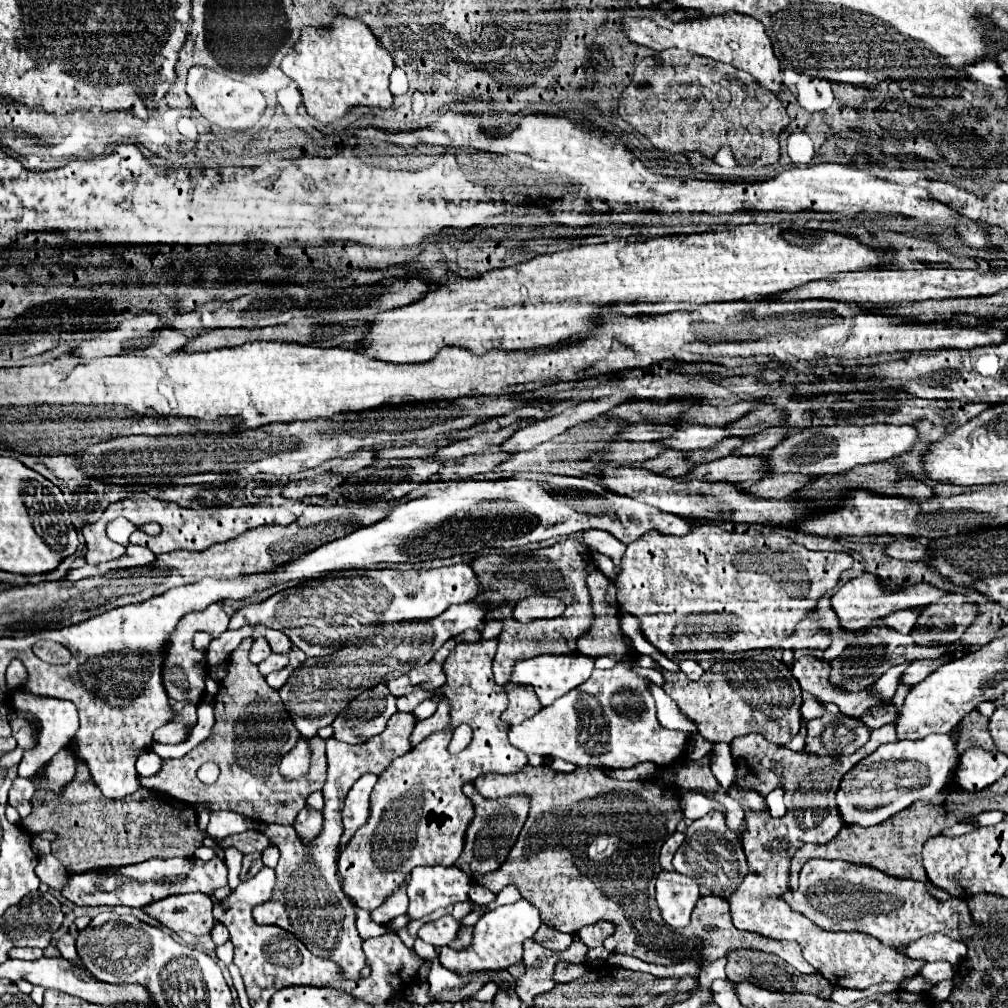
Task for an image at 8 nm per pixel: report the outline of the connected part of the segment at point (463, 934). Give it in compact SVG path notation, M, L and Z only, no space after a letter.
M462 926L458 932L456 939L449 944L449 947L455 950L465 949L465 947L468 947L471 944L472 935L472 926Z

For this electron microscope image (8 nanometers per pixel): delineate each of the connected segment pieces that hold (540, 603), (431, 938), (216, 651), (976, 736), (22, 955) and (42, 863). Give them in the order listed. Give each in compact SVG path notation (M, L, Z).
M533 595L517 603L515 617L519 621L531 621L537 617L559 617L565 611L565 603L549 595Z
M445 915L437 921L431 921L423 925L418 931L418 937L424 942L436 946L446 946L459 929L459 921L453 919L451 915Z
M245 625L245 627L237 629L237 631L227 629L227 631L225 631L225 633L221 633L217 639L213 639L213 641L211 641L211 645L209 645L209 651L207 651L209 667L215 667L215 665L219 665L219 663L227 661L229 653L231 653L239 643L241 643L241 639L251 637L251 635L253 635L253 631L255 631L255 627L253 627L253 625Z
M973 711L969 715L963 717L963 721L953 729L953 737L957 739L957 751L963 753L965 749L973 747L973 745L981 745L985 749L995 749L993 739L989 737L987 729L985 729L987 717L981 715L979 711Z
M15 947L9 951L9 957L13 957L13 959L41 959L43 951L37 947Z
M45 855L39 859L39 865L37 865L37 877L47 883L51 889L57 889L61 891L61 887L65 885L65 879L67 879L67 869L53 857L53 855Z

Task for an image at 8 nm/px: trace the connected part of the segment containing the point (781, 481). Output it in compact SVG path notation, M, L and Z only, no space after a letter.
M773 473L757 481L749 493L757 493L759 497L787 497L815 479L817 477L807 477L805 473Z

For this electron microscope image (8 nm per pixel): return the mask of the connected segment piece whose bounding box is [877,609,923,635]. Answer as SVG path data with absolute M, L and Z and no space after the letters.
M923 609L897 611L897 613L893 613L893 615L889 615L889 617L881 619L881 621L877 621L877 625L889 625L889 627L897 629L899 633L909 635L909 633L913 633L913 629L915 629L915 625L917 625L917 619L919 619L921 611L923 611Z

